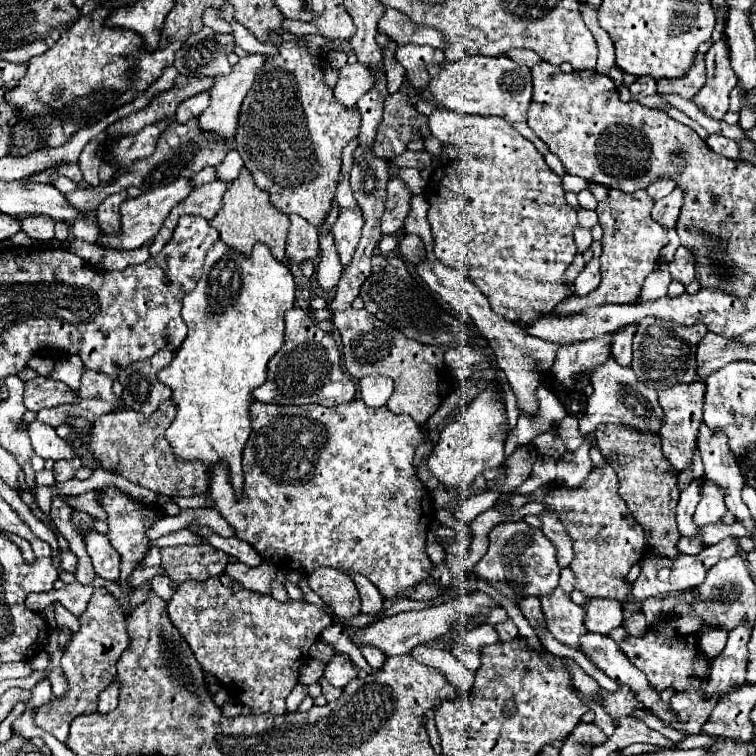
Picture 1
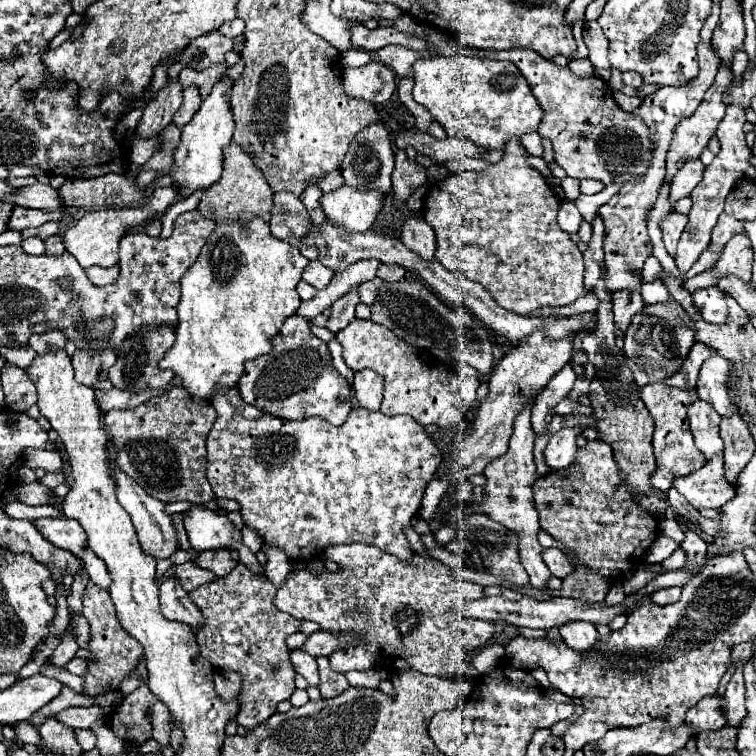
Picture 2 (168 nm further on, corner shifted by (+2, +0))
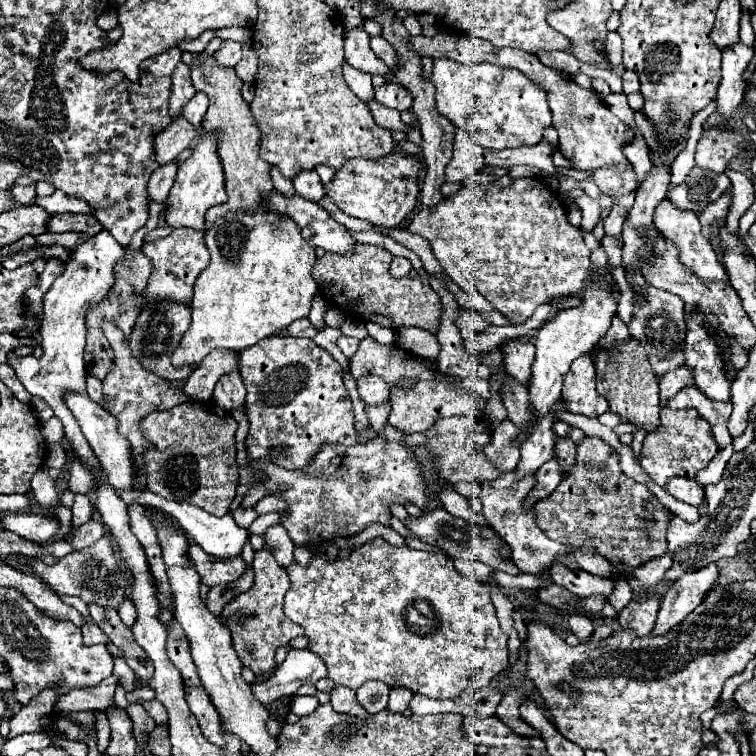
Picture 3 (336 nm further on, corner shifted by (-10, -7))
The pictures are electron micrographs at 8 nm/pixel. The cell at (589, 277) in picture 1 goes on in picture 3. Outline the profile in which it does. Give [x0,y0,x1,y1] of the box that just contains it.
[592,169,636,237]

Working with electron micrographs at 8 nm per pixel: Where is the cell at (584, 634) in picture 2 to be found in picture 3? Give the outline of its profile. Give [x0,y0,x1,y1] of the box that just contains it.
[570,611,594,641]

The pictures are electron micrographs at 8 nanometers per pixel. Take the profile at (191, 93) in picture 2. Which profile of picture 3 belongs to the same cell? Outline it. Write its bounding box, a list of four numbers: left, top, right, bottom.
[182,93,208,127]

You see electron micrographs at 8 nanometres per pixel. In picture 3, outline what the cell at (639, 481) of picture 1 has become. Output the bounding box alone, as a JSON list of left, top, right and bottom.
[596,341,660,433]

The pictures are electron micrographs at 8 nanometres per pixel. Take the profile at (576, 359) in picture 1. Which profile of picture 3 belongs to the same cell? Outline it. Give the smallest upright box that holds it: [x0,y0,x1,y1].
[516,413,560,477]

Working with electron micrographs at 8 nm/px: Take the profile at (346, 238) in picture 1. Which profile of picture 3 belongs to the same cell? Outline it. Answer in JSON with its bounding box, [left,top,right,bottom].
[324,153,420,227]

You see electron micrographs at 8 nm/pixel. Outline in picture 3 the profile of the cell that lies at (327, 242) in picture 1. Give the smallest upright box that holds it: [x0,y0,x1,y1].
[292,171,326,203]

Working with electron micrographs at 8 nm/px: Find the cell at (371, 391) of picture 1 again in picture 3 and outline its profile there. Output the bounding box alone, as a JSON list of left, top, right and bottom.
[358,375,390,405]

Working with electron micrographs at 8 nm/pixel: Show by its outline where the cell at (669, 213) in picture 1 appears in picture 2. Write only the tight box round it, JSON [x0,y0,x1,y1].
[670,158,704,204]

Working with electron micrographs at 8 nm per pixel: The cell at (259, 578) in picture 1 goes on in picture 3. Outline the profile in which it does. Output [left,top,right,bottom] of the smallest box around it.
[190,545,246,587]

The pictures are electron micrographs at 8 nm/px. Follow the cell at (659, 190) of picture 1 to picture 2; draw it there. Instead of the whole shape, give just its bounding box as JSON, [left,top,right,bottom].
[666,66,734,182]

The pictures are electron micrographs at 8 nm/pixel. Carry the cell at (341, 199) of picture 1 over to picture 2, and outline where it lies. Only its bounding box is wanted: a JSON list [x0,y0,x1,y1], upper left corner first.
[318,170,344,192]

